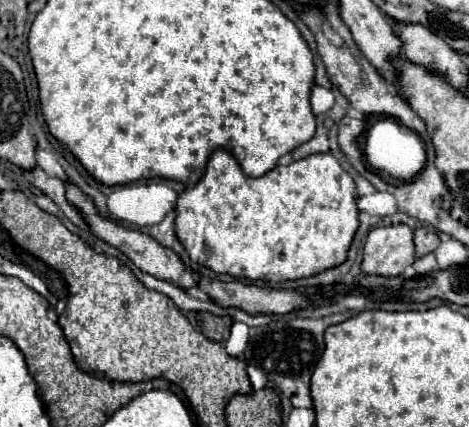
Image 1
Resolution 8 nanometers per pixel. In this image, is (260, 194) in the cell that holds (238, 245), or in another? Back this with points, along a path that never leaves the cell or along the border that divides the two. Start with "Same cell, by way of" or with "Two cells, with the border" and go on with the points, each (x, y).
Same cell, by way of (246, 217)

